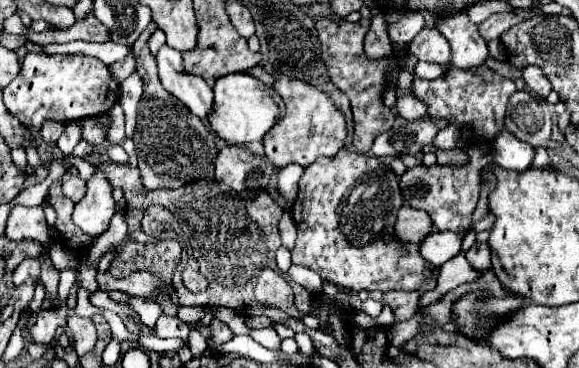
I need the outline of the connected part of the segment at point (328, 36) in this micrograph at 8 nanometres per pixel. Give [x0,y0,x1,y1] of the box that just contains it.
[317,16,395,154]

